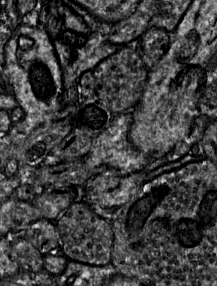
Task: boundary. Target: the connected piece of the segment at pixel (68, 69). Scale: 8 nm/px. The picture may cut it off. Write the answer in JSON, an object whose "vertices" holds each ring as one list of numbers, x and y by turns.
{"vertices":[[91,32,82,46,69,46,60,38,51,39,62,72,64,90,73,85,86,71,92,71,102,60,121,46,111,43,107,36]]}

